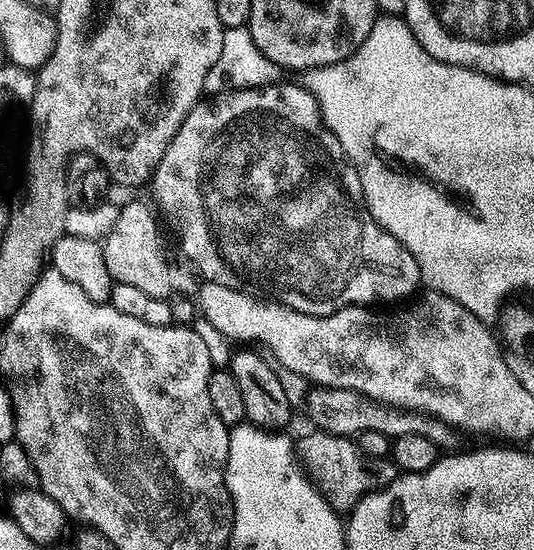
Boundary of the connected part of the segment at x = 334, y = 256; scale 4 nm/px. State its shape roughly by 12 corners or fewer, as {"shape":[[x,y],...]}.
{"shape":[[302,83],[200,99],[235,268],[301,314],[406,301],[419,259],[335,173]]}

